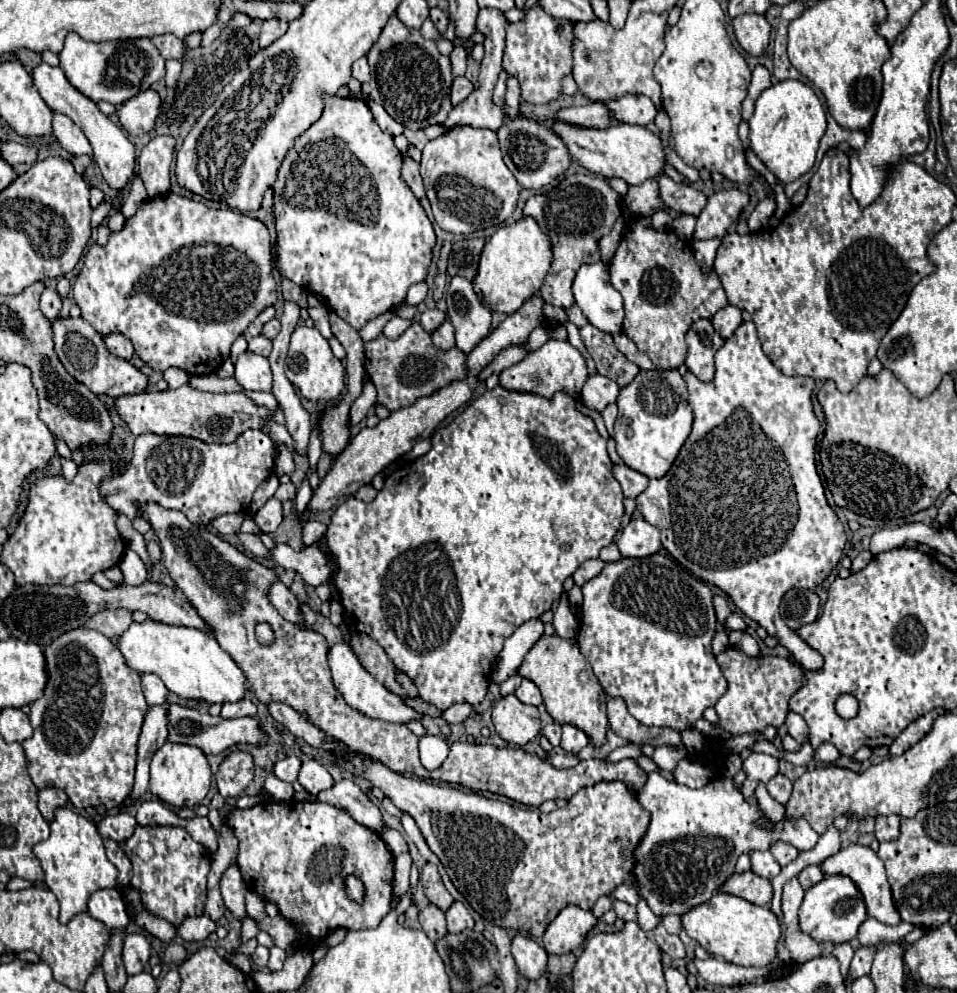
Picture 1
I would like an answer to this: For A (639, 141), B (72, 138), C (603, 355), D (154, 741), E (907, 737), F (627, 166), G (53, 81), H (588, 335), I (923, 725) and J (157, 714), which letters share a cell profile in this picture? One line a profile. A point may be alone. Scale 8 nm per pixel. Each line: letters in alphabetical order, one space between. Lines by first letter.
A F
B
C H
D J
E I
G

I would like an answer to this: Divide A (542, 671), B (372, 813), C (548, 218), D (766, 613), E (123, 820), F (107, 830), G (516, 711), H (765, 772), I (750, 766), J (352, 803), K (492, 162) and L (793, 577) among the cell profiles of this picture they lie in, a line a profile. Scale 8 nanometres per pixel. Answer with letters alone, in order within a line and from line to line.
A
B J
C
D L
E F
G
H I
K

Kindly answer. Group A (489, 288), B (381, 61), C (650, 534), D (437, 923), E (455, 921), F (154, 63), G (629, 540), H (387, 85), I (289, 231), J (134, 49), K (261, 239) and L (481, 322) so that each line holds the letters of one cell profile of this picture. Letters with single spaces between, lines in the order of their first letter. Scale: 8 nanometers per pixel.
A
B H
C G
D
E
F J
I
K
L

